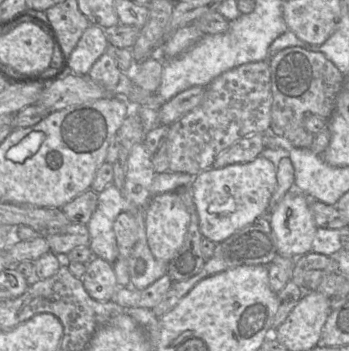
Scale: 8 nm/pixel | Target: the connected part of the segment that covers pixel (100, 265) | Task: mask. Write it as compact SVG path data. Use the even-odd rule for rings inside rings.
M96 256L87 263L86 272L81 280L87 293L100 302L112 300L119 288L114 265Z

